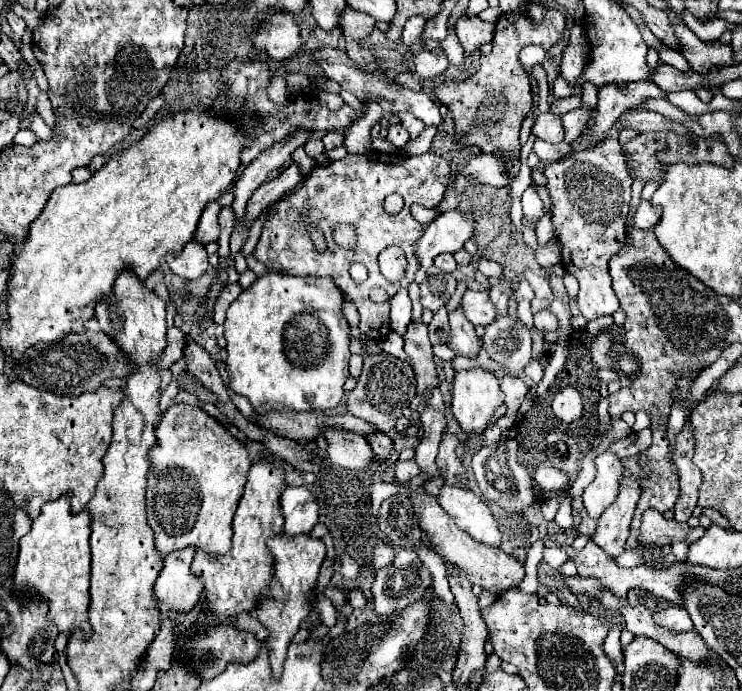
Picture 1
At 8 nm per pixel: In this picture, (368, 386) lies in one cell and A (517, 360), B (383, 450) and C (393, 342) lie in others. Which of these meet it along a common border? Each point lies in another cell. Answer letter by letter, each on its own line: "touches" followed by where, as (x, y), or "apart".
A: apart
B: touches (382, 431)
C: touches (394, 355)

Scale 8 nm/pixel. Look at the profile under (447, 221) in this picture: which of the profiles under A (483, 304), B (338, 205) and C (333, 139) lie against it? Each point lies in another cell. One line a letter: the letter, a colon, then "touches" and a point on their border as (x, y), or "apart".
A: apart
B: touches (415, 247)
C: apart

